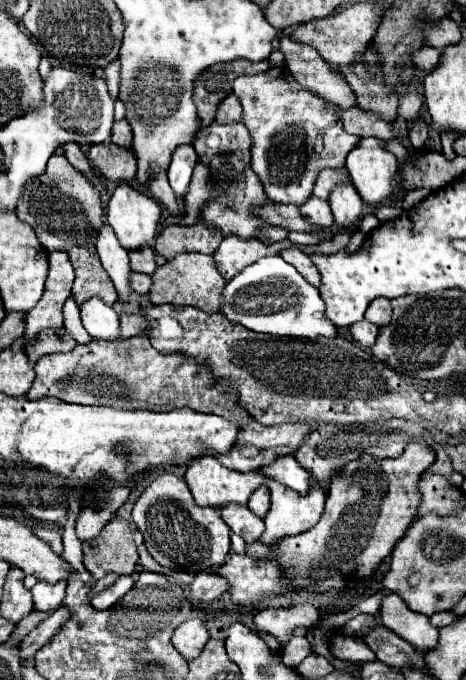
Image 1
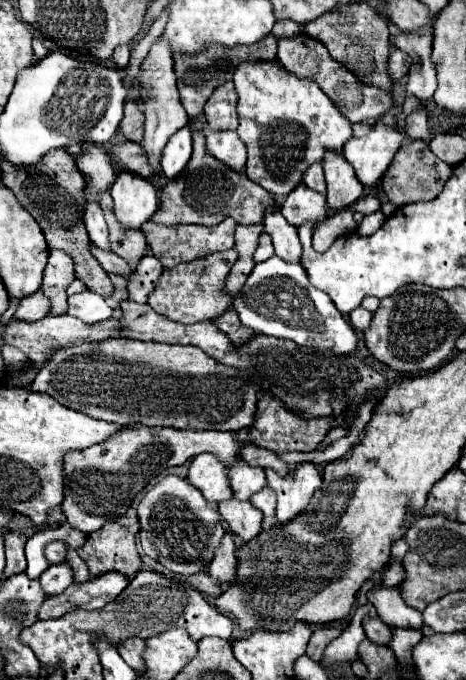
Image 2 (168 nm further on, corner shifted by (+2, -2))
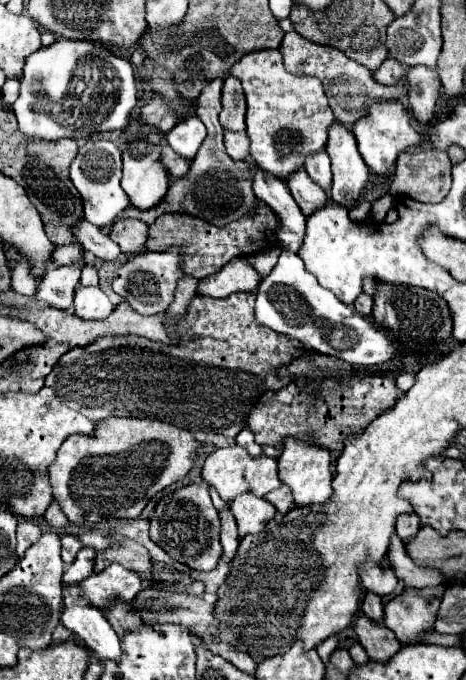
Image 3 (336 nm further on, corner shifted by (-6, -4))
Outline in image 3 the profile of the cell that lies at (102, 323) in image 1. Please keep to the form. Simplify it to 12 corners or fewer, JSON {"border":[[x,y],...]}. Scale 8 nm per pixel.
{"border":[[97,286],[75,288],[75,314],[103,320],[113,312]]}

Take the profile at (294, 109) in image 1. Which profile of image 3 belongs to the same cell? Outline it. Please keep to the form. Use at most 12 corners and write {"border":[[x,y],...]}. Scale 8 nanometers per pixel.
{"border":[[279,50],[231,66],[251,160],[285,182],[335,124],[323,84]]}

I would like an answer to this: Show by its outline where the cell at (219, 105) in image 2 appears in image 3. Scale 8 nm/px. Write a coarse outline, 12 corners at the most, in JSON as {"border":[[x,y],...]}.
{"border":[[225,78],[219,114],[227,130],[245,130],[247,106],[241,82]]}

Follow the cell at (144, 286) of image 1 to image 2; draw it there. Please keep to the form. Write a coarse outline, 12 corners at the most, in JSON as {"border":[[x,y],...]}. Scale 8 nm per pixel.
{"border":[[97,250],[91,252],[107,270],[123,278],[131,276],[129,264],[115,252]]}

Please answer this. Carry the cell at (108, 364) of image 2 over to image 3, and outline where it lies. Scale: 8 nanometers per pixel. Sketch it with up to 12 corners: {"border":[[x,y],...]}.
{"border":[[257,290],[195,296],[176,344],[107,336],[45,386],[93,422],[235,438],[299,340]]}

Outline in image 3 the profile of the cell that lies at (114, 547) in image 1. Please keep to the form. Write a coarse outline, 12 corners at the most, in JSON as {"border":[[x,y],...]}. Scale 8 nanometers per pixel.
{"border":[[119,536],[119,546],[97,552],[95,572],[117,562],[135,572],[153,566],[141,544]]}

